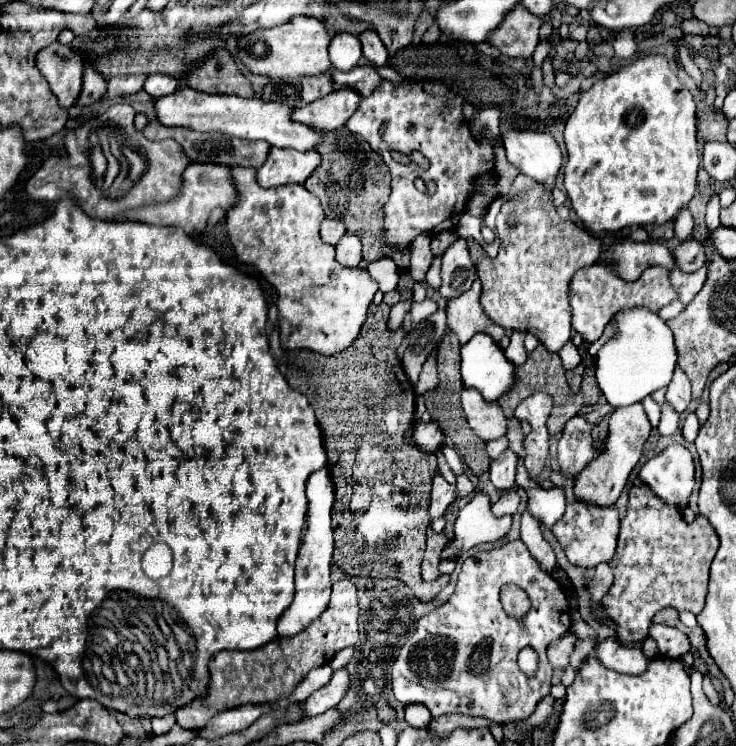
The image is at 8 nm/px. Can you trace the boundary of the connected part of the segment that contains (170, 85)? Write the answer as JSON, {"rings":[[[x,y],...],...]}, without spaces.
{"rings":[[[150,74],[144,84],[144,90],[154,98],[168,96],[168,94],[176,92],[176,88],[178,88],[178,80],[168,74]]]}

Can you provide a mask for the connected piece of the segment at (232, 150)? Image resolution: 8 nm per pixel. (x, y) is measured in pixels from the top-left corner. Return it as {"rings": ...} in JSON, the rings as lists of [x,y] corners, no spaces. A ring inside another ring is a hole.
{"rings":[[[156,120],[148,122],[148,126],[144,128],[144,134],[150,140],[156,140],[156,138],[174,138],[174,140],[178,140],[178,144],[190,156],[190,160],[212,160],[212,162],[226,164],[226,166],[252,166],[252,168],[260,168],[260,164],[264,164],[264,160],[268,156],[268,150],[270,150],[270,144],[266,144],[266,142],[240,140],[240,138],[232,138],[232,136],[218,134],[218,132],[194,132],[190,128],[164,128]]]}

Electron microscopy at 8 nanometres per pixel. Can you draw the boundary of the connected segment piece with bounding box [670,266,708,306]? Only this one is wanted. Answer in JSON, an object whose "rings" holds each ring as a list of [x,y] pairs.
{"rings":[[[706,266],[696,270],[696,272],[692,272],[692,274],[682,272],[678,268],[674,272],[670,272],[670,284],[678,292],[678,298],[680,298],[680,302],[684,306],[690,304],[690,300],[700,292],[700,288],[702,288],[702,284],[706,280],[706,272],[708,272]]]}

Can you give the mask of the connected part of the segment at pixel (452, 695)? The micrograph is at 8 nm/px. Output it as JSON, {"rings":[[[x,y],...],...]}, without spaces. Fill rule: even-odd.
{"rings":[[[522,540],[506,542],[500,548],[472,554],[464,560],[454,594],[436,610],[422,616],[416,624],[414,634],[400,648],[400,654],[392,666],[392,690],[398,702],[402,704],[424,704],[434,718],[444,714],[468,714],[482,716],[500,724],[526,720],[536,704],[550,694],[552,686],[552,668],[548,668],[546,650],[554,640],[560,640],[572,628],[568,594],[546,570],[540,568],[540,562],[530,554]],[[504,584],[516,584],[528,592],[532,608],[522,620],[510,618],[500,604],[500,588]],[[522,648],[534,648],[540,656],[540,666],[536,676],[524,676],[516,666],[516,656]]]}

